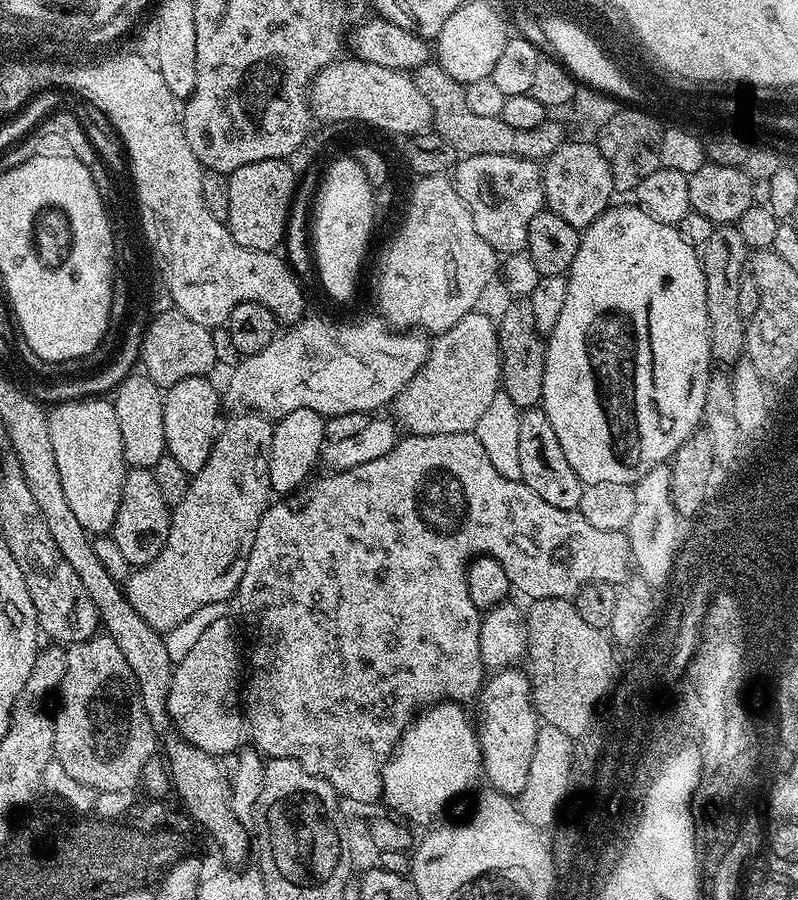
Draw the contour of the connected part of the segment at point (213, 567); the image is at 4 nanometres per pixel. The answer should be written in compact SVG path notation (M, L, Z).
M240 410L237 413L237 416L229 420L227 417L223 421L210 450L210 458L206 458L206 466L191 473L186 494L182 494L182 502L171 509L170 534L166 534L166 546L162 546L162 554L158 554L154 562L139 565L123 585L130 606L161 634L181 625L203 607L219 606L223 600L231 601L235 597L236 588L242 582L242 574L250 558L250 546L254 546L254 534L258 534L258 522L273 495L270 486L273 421L251 410Z

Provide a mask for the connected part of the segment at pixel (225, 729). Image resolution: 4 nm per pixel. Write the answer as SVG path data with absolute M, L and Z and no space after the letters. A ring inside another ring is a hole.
M216 618L202 628L198 642L190 652L175 665L172 685L168 695L168 719L171 727L180 733L182 739L213 754L235 753L246 736L246 721L242 715L242 644L236 641L236 628L228 620Z

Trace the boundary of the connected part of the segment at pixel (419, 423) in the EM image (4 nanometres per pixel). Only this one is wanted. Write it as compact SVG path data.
M480 311L467 312L450 330L431 341L426 362L392 401L391 415L405 433L425 436L475 432L478 418L501 391L498 324Z

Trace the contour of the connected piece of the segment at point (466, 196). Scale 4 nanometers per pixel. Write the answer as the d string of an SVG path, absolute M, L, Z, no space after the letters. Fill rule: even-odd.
M478 154L463 157L455 165L455 172L458 198L466 202L466 210L470 210L470 218L474 218L474 230L478 230L498 254L525 251L530 218L545 207L541 165L510 154Z

